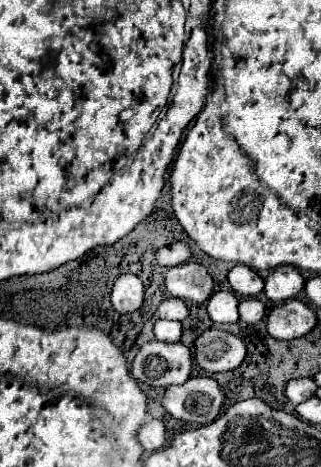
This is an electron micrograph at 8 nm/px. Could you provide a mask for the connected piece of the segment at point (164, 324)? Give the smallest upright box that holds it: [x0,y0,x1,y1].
[153,319,181,343]

